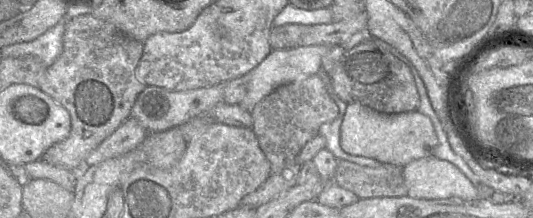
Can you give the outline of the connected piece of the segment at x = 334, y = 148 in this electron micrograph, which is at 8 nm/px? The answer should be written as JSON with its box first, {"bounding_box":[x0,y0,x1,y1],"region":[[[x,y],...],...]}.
{"bounding_box":[318,93,382,167],"region":[[[332,93],[333,100],[335,101],[338,107],[338,115],[337,117],[327,123],[322,124],[319,127],[318,134],[322,135],[325,139],[325,147],[337,158],[346,160],[360,166],[368,166],[368,167],[379,167],[382,165],[381,162],[367,158],[364,156],[357,156],[346,153],[341,145],[340,145],[340,128],[343,122],[343,118],[346,112],[346,108],[348,104],[341,100],[338,96]]]}

